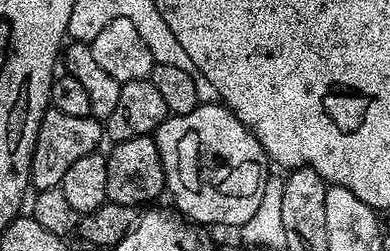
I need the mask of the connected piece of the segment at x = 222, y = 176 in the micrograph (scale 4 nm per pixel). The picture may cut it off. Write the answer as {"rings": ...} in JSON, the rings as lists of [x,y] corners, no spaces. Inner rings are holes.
{"rings":[[[220,102],[201,103],[191,113],[170,115],[158,125],[155,138],[161,164],[165,170],[165,186],[173,194],[173,203],[186,220],[194,224],[218,223],[221,227],[240,229],[257,208],[257,196],[266,178],[267,156],[259,141],[235,117],[235,113]]]}

